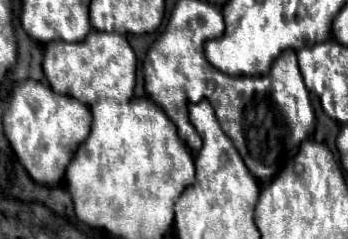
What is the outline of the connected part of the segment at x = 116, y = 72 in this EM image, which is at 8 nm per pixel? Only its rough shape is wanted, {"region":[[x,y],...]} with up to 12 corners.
{"region":[[93,29],[79,43],[45,45],[55,93],[85,105],[123,101],[137,59],[125,35]]}

